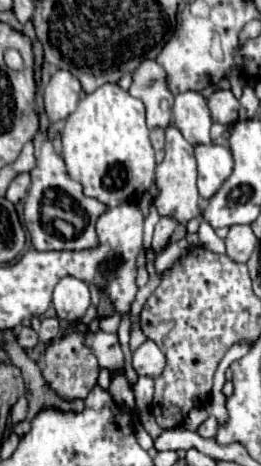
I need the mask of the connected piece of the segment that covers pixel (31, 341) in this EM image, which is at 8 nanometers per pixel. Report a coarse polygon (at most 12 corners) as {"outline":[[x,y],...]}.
{"outline":[[22,327],[18,333],[18,345],[32,349],[38,343],[32,327]]}

